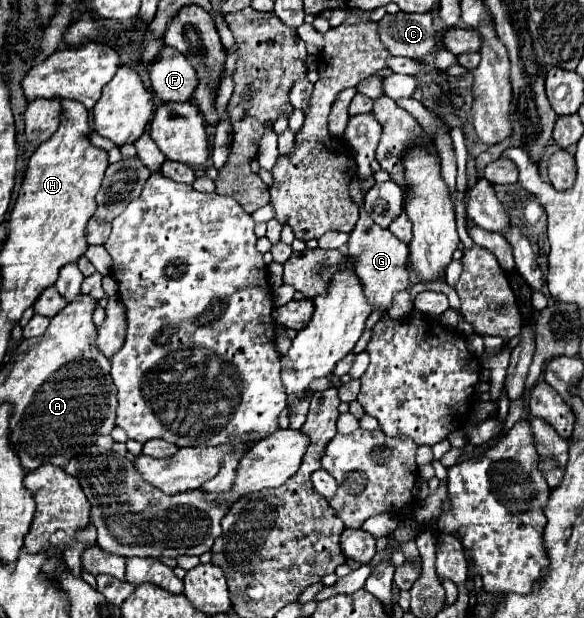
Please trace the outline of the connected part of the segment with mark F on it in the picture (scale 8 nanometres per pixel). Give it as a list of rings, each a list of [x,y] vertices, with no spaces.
[[[163,48],[151,68],[151,88],[163,102],[189,102],[197,90],[195,68],[175,48]]]

